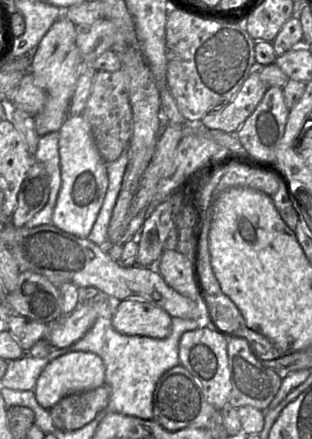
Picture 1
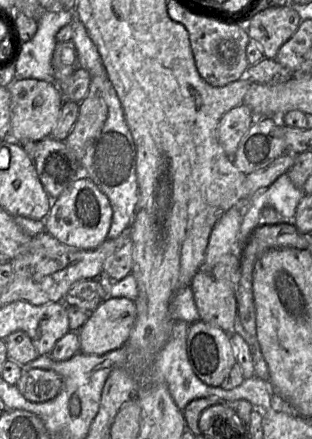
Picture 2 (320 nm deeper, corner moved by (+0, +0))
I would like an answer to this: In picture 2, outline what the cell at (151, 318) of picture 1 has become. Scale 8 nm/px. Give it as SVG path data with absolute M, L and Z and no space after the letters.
M109 298L89 314L77 331L80 351L102 356L123 347L136 320L136 306L128 298Z

